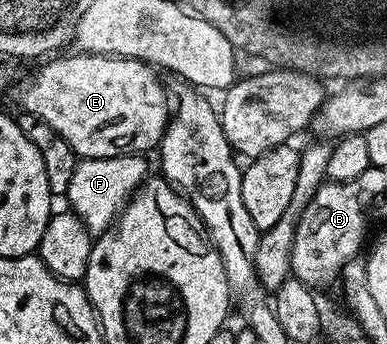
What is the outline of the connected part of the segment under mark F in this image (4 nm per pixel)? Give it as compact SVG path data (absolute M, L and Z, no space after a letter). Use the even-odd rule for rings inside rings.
M143 156L111 157L110 159L77 160L74 176L70 179L70 187L66 194L67 208L76 214L85 229L92 235L105 233L128 203L128 198L136 188L143 185L150 170Z

